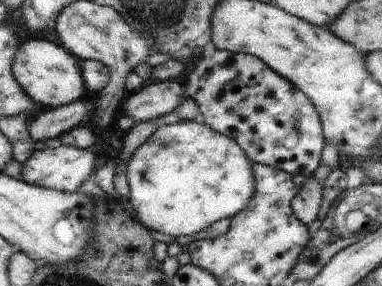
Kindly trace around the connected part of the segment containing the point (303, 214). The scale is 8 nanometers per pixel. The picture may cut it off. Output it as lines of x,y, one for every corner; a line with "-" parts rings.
314,174
304,176
302,186
296,190
296,195
291,200
292,214
304,224
310,226
316,220
321,202
322,186
314,178

